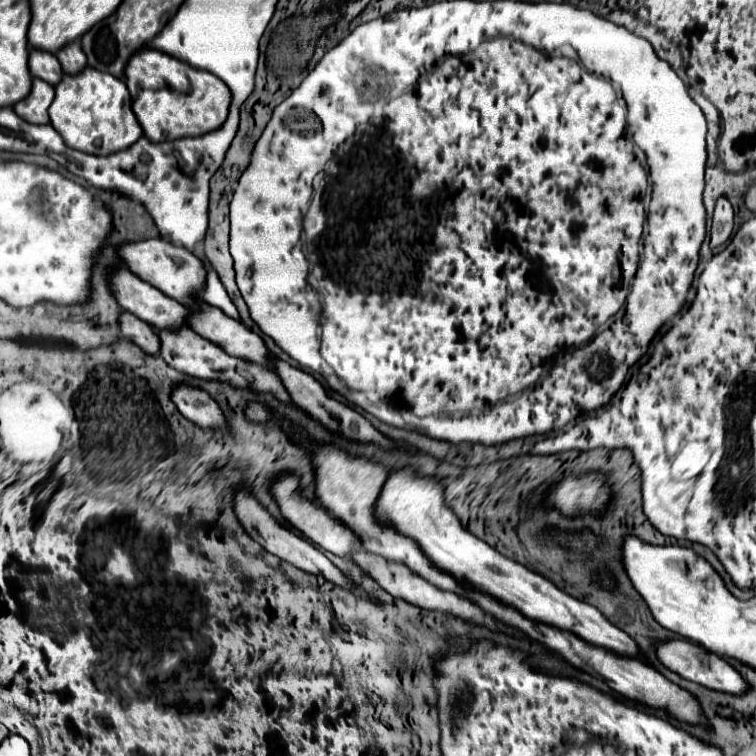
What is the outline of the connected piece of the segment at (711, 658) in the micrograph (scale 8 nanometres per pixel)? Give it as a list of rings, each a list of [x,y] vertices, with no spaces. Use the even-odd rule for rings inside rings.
[[[673,639],[673,641],[657,645],[657,657],[661,659],[661,663],[667,669],[671,669],[677,675],[681,675],[683,679],[699,683],[699,685],[703,685],[707,689],[729,693],[729,695],[745,695],[751,689],[751,683],[745,681],[743,675],[735,667],[731,667],[723,657],[719,657],[719,655],[703,649],[703,645],[697,645],[697,643],[691,643],[691,641]]]

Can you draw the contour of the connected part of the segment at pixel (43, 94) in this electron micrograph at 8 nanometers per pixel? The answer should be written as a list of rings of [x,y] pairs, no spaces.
[[[33,79],[31,93],[27,95],[27,99],[19,101],[13,109],[21,119],[25,119],[33,125],[47,125],[49,123],[47,109],[51,107],[53,97],[55,97],[53,85],[47,85],[45,81],[39,81],[39,79]]]

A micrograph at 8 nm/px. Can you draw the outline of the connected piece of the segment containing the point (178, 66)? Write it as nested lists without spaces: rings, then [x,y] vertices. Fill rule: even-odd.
[[[143,49],[131,57],[125,69],[125,83],[143,133],[155,143],[205,135],[219,129],[229,115],[231,91],[219,77],[193,69],[155,49]]]

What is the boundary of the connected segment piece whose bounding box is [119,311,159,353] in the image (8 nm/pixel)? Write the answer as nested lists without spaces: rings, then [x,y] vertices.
[[[123,311],[119,315],[119,327],[121,335],[139,345],[145,353],[159,353],[159,341],[155,341],[155,331],[151,329],[149,323],[141,321],[129,311]]]

